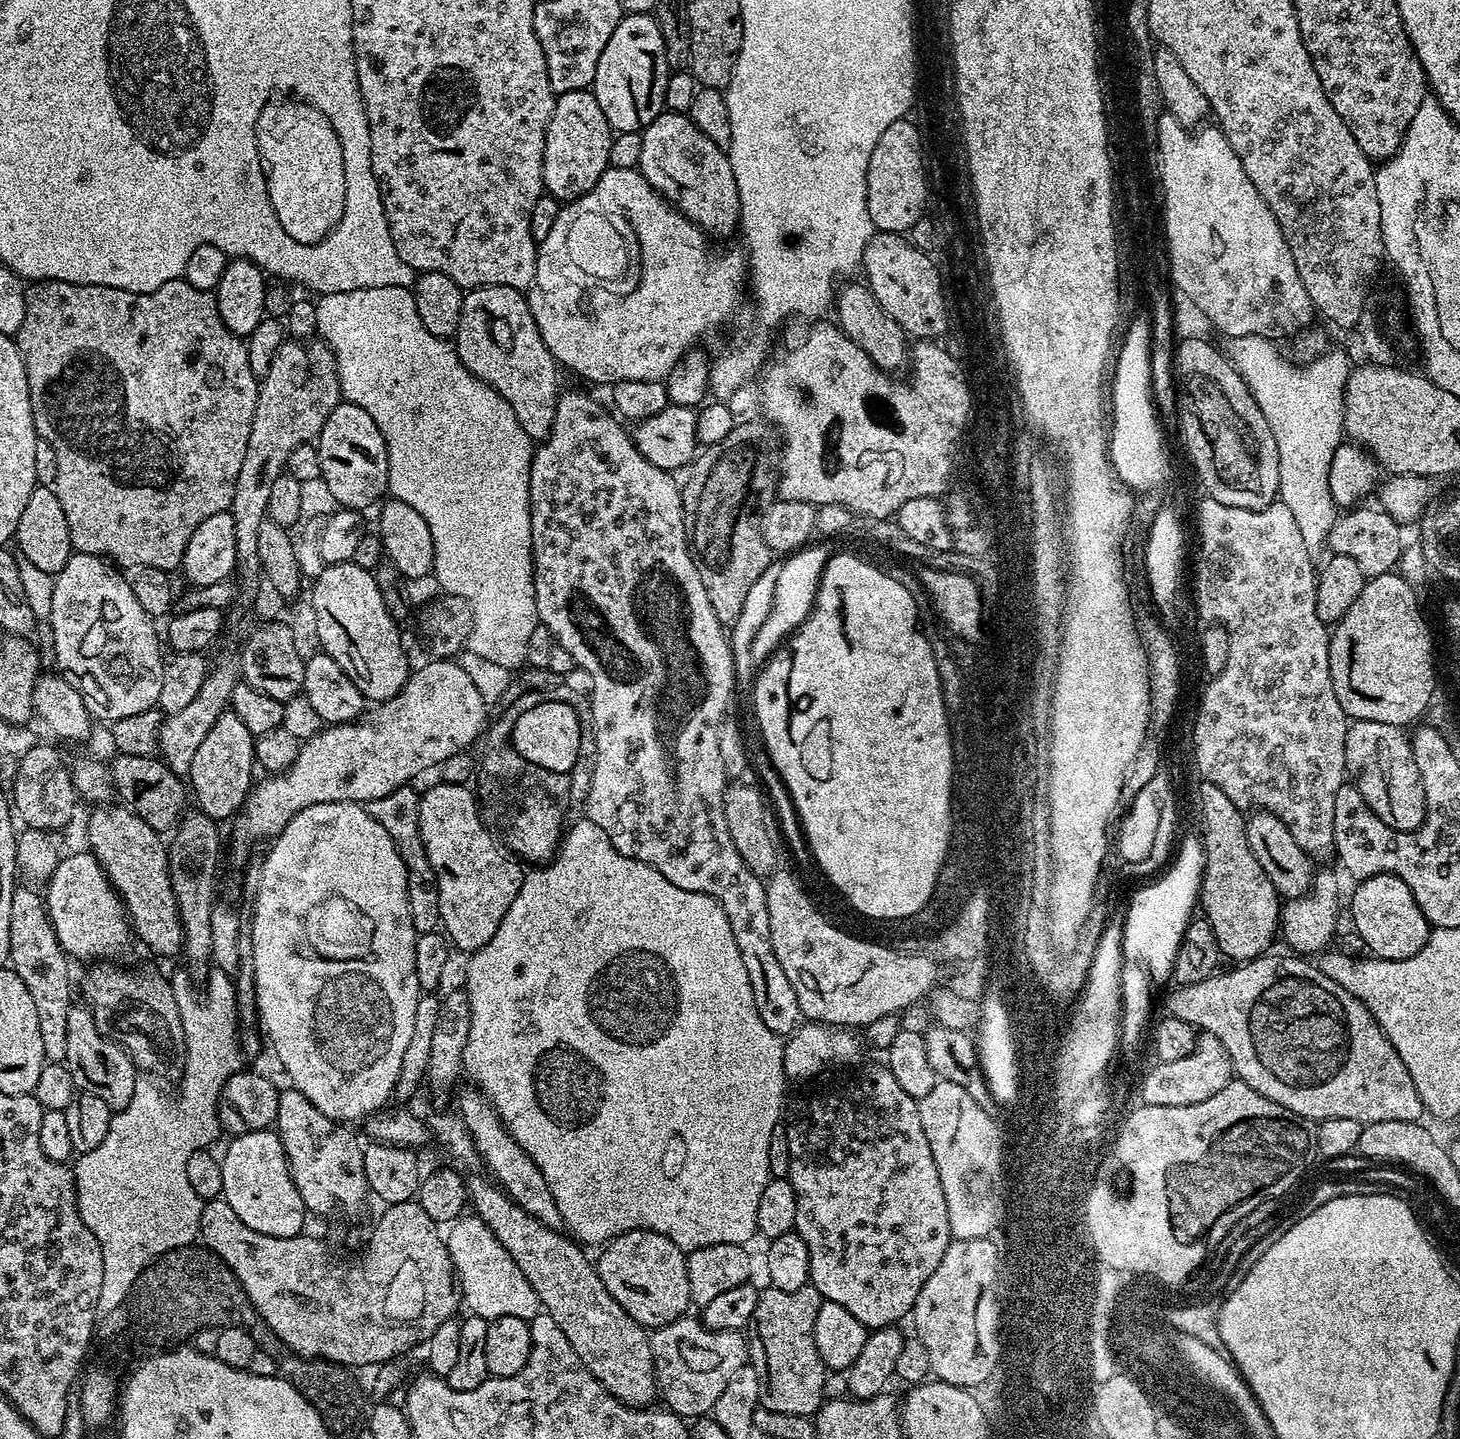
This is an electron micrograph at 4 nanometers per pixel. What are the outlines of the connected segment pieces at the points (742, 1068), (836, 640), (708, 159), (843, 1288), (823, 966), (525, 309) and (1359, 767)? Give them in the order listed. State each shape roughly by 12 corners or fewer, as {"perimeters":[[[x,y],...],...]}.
{"perimeters":[[[581,818],[467,957],[467,1079],[600,1246],[747,1245],[784,1040]],[[833,555],[752,708],[811,855],[916,912],[948,735],[916,600]],[[665,110],[638,170],[709,237],[739,229],[728,153]],[[887,1066],[786,1120],[811,1287],[899,1325],[954,1239]],[[767,877],[805,1021],[862,1030],[932,995],[936,962],[843,932]],[[465,291],[458,358],[542,442],[556,371],[528,297]],[[1348,725],[1347,775],[1376,817],[1420,828],[1425,787],[1403,729]]]}

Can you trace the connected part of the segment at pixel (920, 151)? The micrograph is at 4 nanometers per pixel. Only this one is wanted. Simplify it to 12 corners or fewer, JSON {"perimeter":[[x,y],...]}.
{"perimeter":[[905,118],[866,170],[876,232],[911,233],[930,204],[926,140]]}

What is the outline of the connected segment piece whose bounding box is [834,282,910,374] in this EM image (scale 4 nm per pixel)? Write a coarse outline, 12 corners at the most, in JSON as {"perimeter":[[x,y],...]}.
{"perimeter":[[867,283],[834,296],[838,327],[881,368],[910,360],[904,328]]}

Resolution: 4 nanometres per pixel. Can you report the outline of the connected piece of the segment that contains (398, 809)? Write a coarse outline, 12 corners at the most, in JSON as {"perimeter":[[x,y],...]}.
{"perimeter":[[412,786],[369,800],[370,818],[404,863],[417,933],[441,927],[438,878]]}

